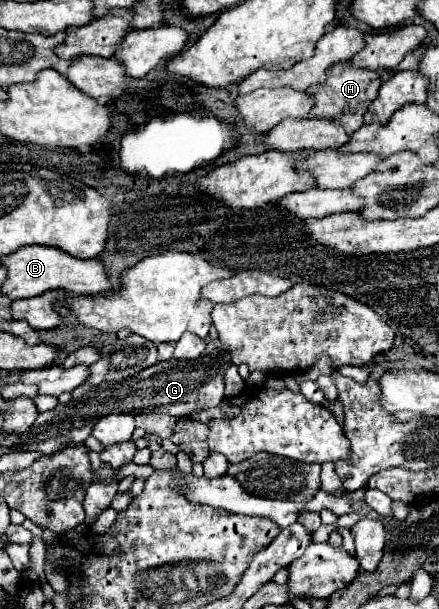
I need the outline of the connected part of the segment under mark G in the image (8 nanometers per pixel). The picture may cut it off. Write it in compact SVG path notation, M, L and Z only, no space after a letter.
M218 339L208 341L204 353L198 359L168 359L158 361L152 367L142 369L138 375L122 379L118 383L100 383L98 387L82 385L72 393L72 399L62 405L58 403L52 411L42 413L42 423L34 425L36 435L40 435L40 445L34 443L34 451L42 455L58 453L68 443L84 443L98 423L100 417L110 413L166 413L172 417L184 417L200 409L216 407L224 399L224 373L230 367L230 351Z

